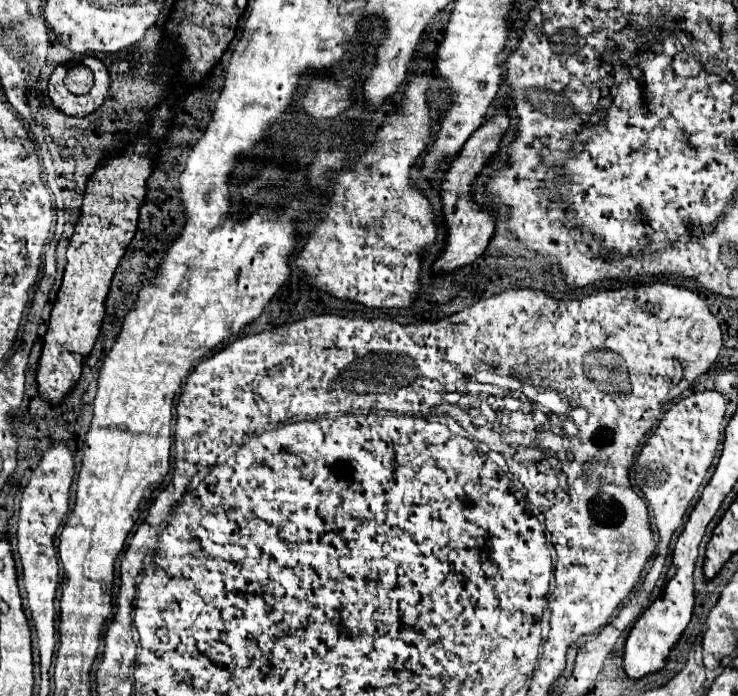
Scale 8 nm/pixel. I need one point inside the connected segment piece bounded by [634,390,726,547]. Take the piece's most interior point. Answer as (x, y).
(673, 463)

